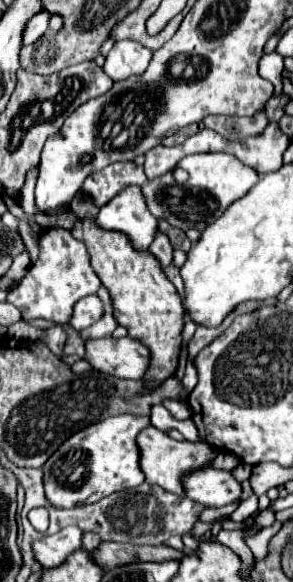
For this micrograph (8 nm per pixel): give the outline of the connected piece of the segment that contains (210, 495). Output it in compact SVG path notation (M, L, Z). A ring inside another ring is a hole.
M204 467L188 473L182 483L186 489L186 497L204 507L224 507L240 503L242 485L228 471Z

